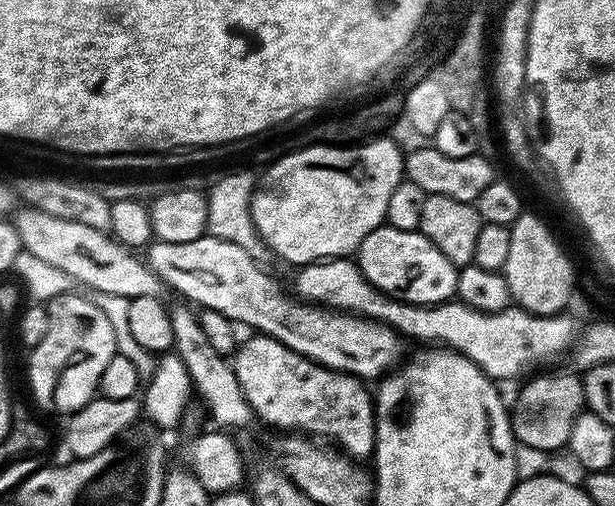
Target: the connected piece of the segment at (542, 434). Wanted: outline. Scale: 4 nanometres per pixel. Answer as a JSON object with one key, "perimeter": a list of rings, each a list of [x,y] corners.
{"perimeter":[[[548,373],[545,377],[533,376],[528,379],[533,381],[523,382],[525,385],[521,387],[516,402],[510,405],[512,434],[523,448],[525,445],[528,449],[563,450],[567,446],[570,427],[574,427],[574,419],[585,408],[583,380],[572,373]]]}

